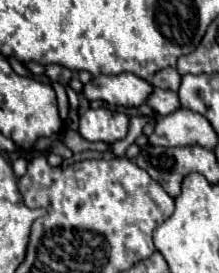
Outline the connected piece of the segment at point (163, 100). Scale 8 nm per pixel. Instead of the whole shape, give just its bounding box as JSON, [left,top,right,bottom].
[147,89,179,117]

